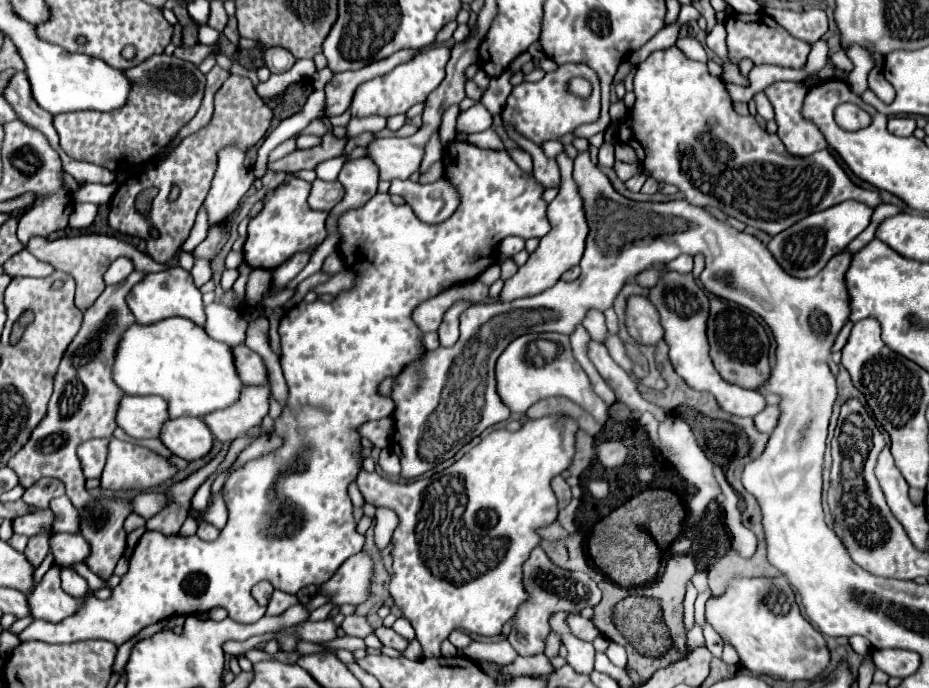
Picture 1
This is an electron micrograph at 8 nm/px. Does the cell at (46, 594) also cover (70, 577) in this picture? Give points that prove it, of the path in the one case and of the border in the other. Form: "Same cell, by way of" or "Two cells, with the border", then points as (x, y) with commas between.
Two cells, with the border (61, 567), (61, 585), (62, 588), (65, 589), (65, 591), (68, 594), (70, 594), (70, 596), (84, 596), (84, 594), (88, 592), (89, 589)

